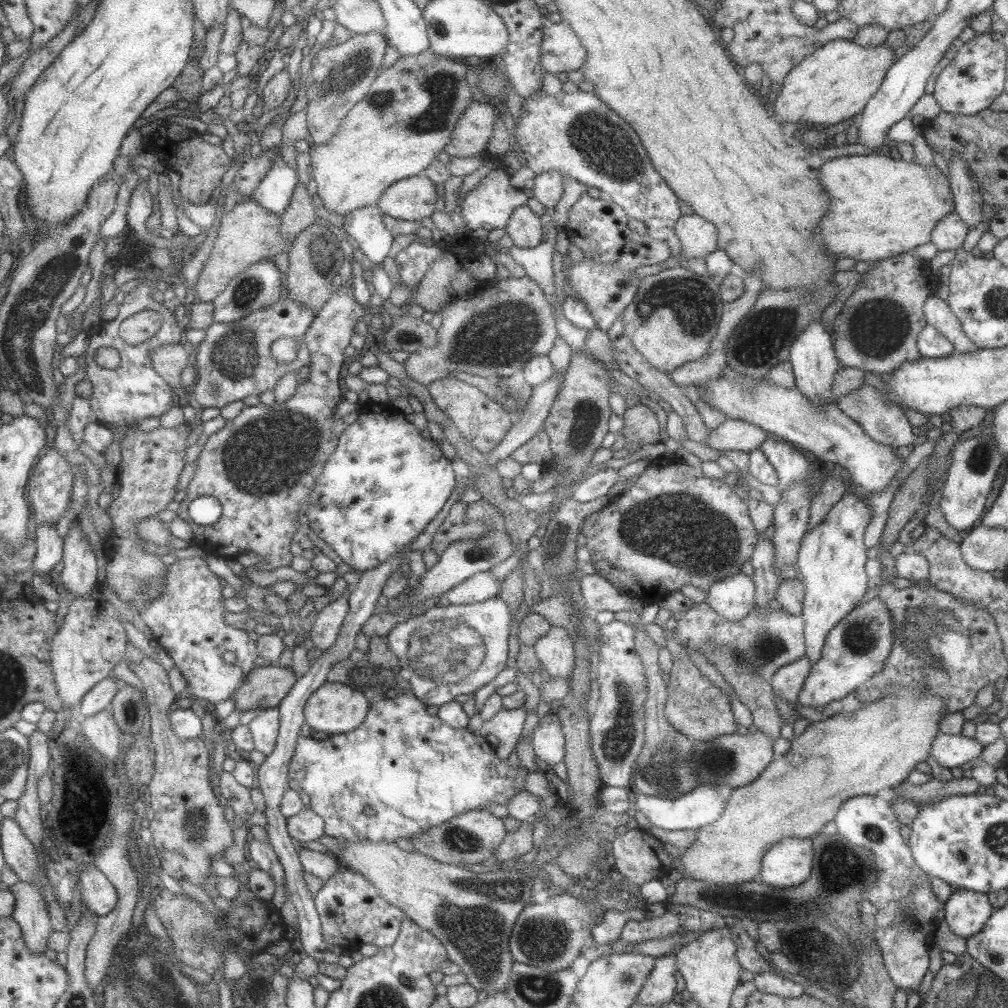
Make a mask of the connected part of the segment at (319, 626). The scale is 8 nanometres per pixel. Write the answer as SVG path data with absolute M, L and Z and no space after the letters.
M337 596L336 600L332 600L323 609L317 611L310 628L310 638L317 653L335 644L348 610L347 597Z

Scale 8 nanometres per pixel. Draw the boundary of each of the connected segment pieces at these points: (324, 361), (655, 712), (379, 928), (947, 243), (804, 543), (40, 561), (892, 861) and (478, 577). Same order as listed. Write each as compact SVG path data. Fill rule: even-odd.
M341 285L334 289L334 293L325 301L319 313L309 325L307 334L302 337L305 349L311 356L309 362L309 378L296 388L296 393L285 402L274 402L270 406L259 403L257 406L246 406L234 418L229 419L223 430L208 437L203 446L200 457L197 459L199 469L197 476L191 481L187 489L187 495L179 504L177 510L181 519L184 519L193 532L193 543L203 546L209 554L221 556L239 556L255 552L262 561L259 561L254 570L273 573L281 566L291 566L293 554L291 544L295 532L302 530L299 524L301 510L306 510L309 504L310 493L321 471L324 470L325 462L336 450L339 438L333 432L336 406L341 399L339 392L339 372L343 366L343 350L350 344L350 338L358 320L366 318L367 306L359 306L355 303L351 294L351 287ZM200 496L214 496L221 501L224 511L221 518L212 525L203 526L197 524L190 513L193 500Z
M639 621L634 626L633 640L647 681L647 692L644 700L645 740L635 761L633 781L631 781L630 788L634 792L646 796L675 799L698 786L696 776L691 774L691 768L689 768L689 758L691 758L694 743L677 732L666 719L664 706L668 692L666 683L661 679L659 665L657 664L658 646L651 641L645 630L641 629L641 624L643 623Z
M340 867L322 883L313 900L320 920L323 942L328 947L337 945L344 951L356 951L361 944L373 944L377 948L392 946L405 917L400 908L379 896L377 889L364 875L345 867Z
M955 211L950 212L933 227L930 242L938 251L955 251L965 240L968 229L968 226L959 218L958 214L955 214Z
M847 489L819 524L810 528L801 539L794 566L804 584L800 615L804 618L805 656L812 664L820 658L829 629L857 606L868 588L863 535L871 515L869 506Z
M44 522L37 526L36 543L38 551L34 562L36 575L48 581L54 572L55 564L61 562L64 557L64 538L61 538L57 526L52 522Z
M876 795L873 796L853 796L845 800L833 818L837 833L847 840L848 843L855 844L859 848L865 848L873 856L873 866L877 870L877 881L873 886L866 890L866 899L877 907L877 914L870 921L871 928L869 934L875 938L876 945L882 954L882 961L887 969L890 979L897 988L903 990L916 990L919 988L921 978L927 972L929 959L927 951L933 944L934 931L937 928L937 920L934 916L937 911L943 911L944 903L939 903L937 897L931 891L929 886L929 876L919 870L913 862L911 850L908 844L903 842L899 834L899 825L897 818L893 816L893 810L889 802L881 800Z
M490 570L478 572L450 588L443 595L443 602L449 605L482 602L496 597L501 583Z

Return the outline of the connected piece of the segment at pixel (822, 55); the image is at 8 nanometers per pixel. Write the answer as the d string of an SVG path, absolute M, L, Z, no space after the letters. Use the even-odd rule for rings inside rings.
M835 37L794 66L783 79L779 94L775 99L766 101L766 104L771 115L780 124L803 122L810 127L818 127L821 124L834 125L836 122L856 118L863 111L867 100L877 92L891 63L893 63L893 49L885 41L877 46L859 46L852 40Z

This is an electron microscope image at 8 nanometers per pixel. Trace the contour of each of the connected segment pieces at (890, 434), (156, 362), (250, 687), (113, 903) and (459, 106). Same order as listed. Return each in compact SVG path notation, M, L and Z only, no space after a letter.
M864 384L847 392L845 396L836 398L835 403L838 409L854 420L874 442L889 446L891 450L901 446L913 446L916 436L911 433L912 427L907 422L904 411L897 405L890 405L875 388Z
M181 344L157 345L157 351L153 353L153 366L157 373L180 394L183 392L183 380L181 374L191 362L191 354Z
M256 667L234 696L235 706L243 711L278 707L297 681L297 672L291 667Z
M95 863L87 865L81 876L80 889L89 910L95 911L99 917L107 916L118 905L117 887Z
M428 48L417 54L399 56L391 66L382 68L366 95L349 109L336 135L325 144L309 148L308 175L316 182L316 198L322 201L322 206L345 218L352 210L377 206L381 193L393 182L422 174L436 159L437 152L444 150L459 115L472 101L471 89L465 81L467 68L464 61L441 57Z

